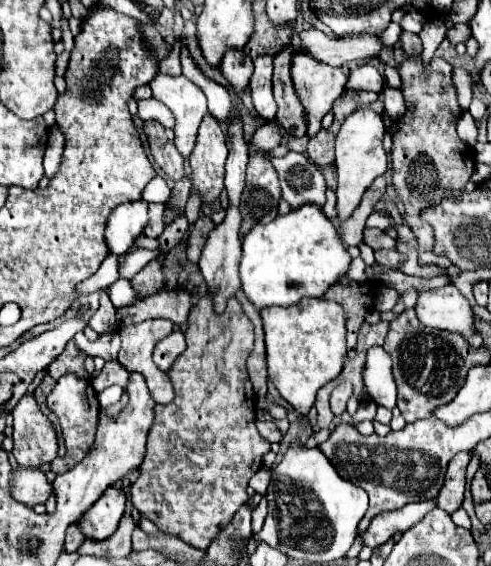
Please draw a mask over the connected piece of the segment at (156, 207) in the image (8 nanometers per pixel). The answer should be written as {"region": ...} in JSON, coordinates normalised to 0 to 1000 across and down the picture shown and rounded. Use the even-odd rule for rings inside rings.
{"region":[[[303,359],[303,394],[295,401],[295,415],[299,419],[320,419],[332,408],[336,394],[332,394],[332,362],[328,359]]]}

